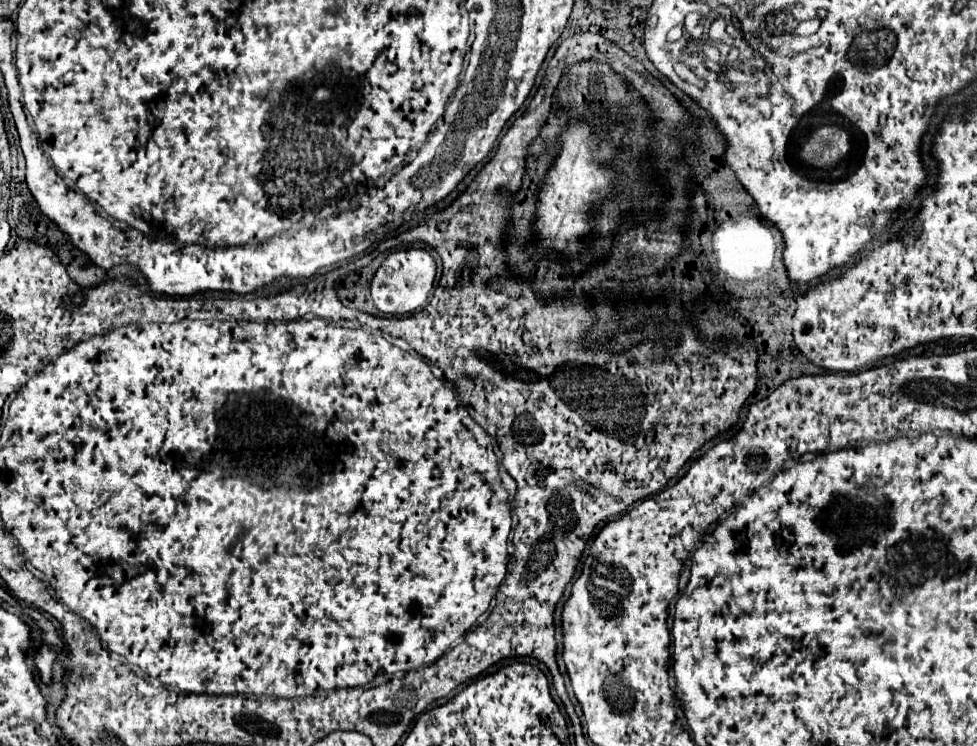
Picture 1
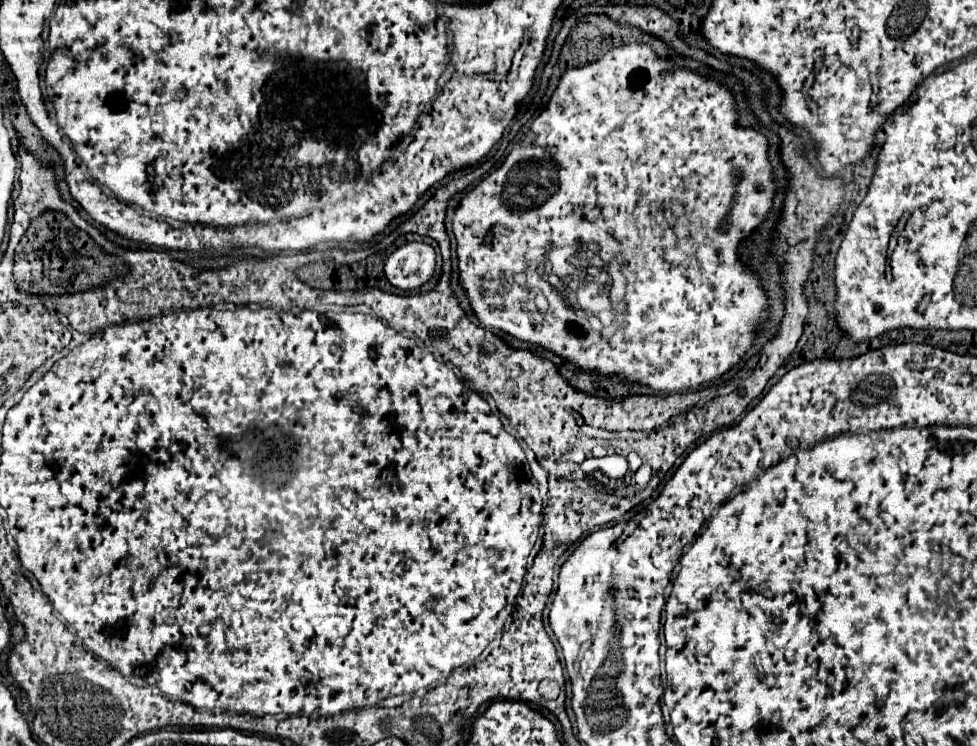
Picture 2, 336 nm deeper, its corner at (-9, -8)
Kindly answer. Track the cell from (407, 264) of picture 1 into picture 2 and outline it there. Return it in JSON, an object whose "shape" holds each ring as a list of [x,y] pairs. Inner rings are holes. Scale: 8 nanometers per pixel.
{"shape":[[[413,241],[397,247],[385,261],[385,277],[397,289],[421,287],[435,269],[435,251],[431,245]]]}

